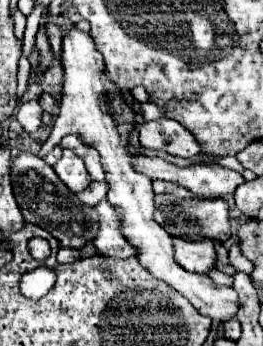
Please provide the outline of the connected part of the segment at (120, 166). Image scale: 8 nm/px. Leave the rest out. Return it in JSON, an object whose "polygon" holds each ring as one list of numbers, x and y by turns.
{"polygon":[[72,24,66,36,62,36,60,64,64,70,60,114,56,118,50,138,44,142,42,152,38,152,38,156,44,158,68,134,78,134,84,144,96,148,106,172,106,182,110,184,108,202,118,210,122,218,122,234,130,240,130,244,134,244,140,250,138,260,142,262,142,266,148,268,158,280,164,280,176,292,188,298,200,314,210,316,212,320,218,320,218,322,226,322,234,318,240,308,236,290,218,286,208,276,186,272,180,264,176,264,170,234,152,220,152,214,154,214,152,180,148,176,138,174,130,164,132,154,128,152,128,136,134,130,134,114,124,102,122,94,118,92,118,86,106,78,104,60,102,60,102,54,96,50,92,36,88,32,78,30]]}

